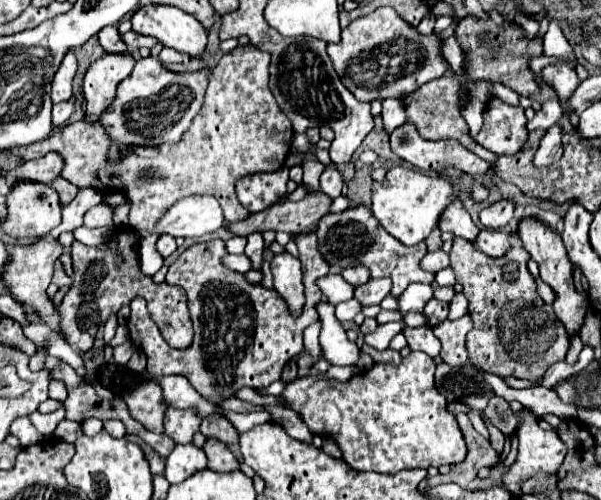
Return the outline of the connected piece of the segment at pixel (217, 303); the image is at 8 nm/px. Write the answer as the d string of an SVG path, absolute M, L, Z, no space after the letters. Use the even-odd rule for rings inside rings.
M313 232L297 234L297 247L299 259L303 262L305 286L305 306L297 318L289 312L287 302L275 290L269 290L263 284L249 284L245 274L233 272L223 264L223 258L229 254L223 240L199 242L183 250L169 266L167 282L185 288L195 338L185 350L167 346L147 314L144 298L134 298L127 328L133 346L147 356L147 372L153 376L183 374L191 386L215 406L235 396L243 386L263 390L277 382L285 364L303 350L303 330L319 320L317 304L321 300L321 290L315 280L329 272L327 262L323 262L317 250L317 238Z

